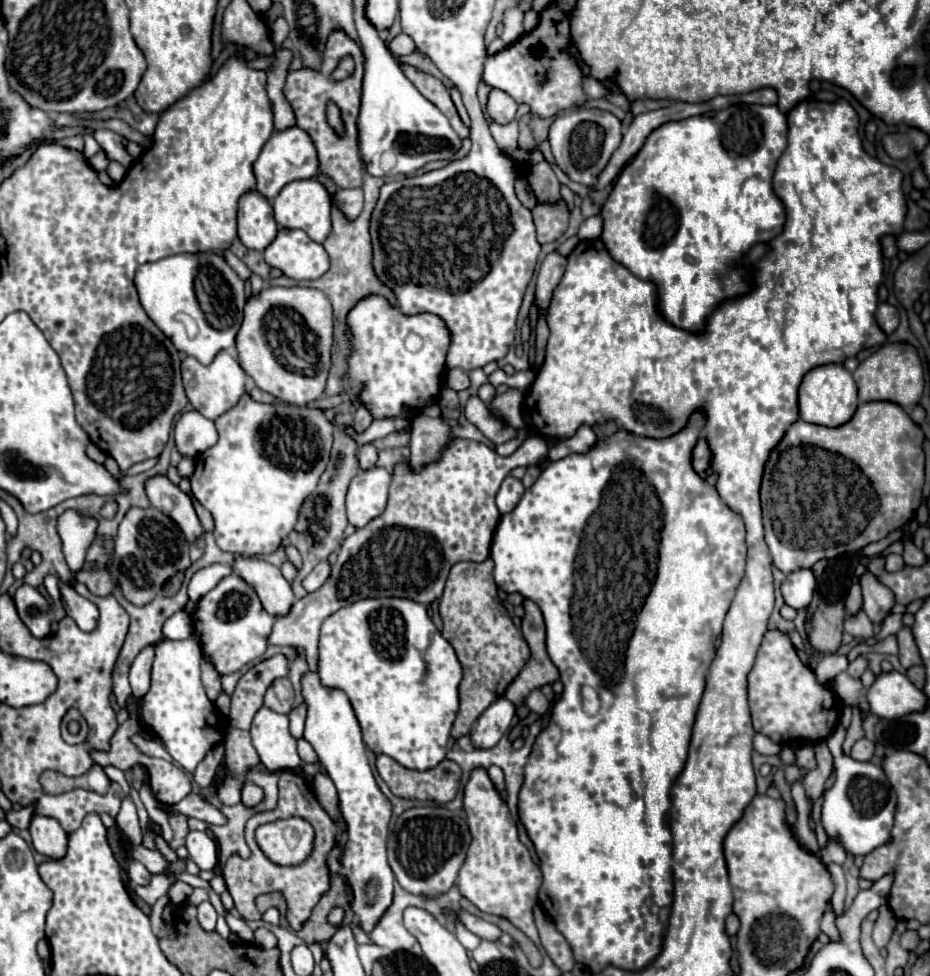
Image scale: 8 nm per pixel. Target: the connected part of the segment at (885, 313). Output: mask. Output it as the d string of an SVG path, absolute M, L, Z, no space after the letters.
M882 303L878 307L878 311L876 311L876 321L878 321L878 325L882 327L884 333L888 333L888 335L894 333L896 327L898 327L898 323L900 323L896 307L892 307L890 303Z

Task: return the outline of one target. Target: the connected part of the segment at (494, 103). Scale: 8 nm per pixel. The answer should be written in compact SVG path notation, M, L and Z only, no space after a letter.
M490 91L490 99L488 99L488 113L492 115L492 119L496 123L508 123L514 119L518 105L514 103L514 99L510 99L510 95L506 95L504 91Z

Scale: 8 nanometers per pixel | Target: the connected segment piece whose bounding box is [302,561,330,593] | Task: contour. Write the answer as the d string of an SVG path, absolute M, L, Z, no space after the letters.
M322 561L314 567L314 571L302 581L302 587L310 593L310 591L316 591L318 587L322 587L322 583L328 579L330 575L330 563L328 561Z

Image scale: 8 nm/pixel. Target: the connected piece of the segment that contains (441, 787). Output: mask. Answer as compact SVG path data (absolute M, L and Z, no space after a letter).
M378 755L376 757L376 769L380 773L380 777L386 781L386 785L390 787L390 791L396 797L402 799L418 799L418 801L436 801L436 803L448 803L456 797L458 787L460 787L460 777L462 771L454 761L442 761L438 767L428 769L428 771L412 771L402 767L400 763L396 763L392 757L388 755Z

